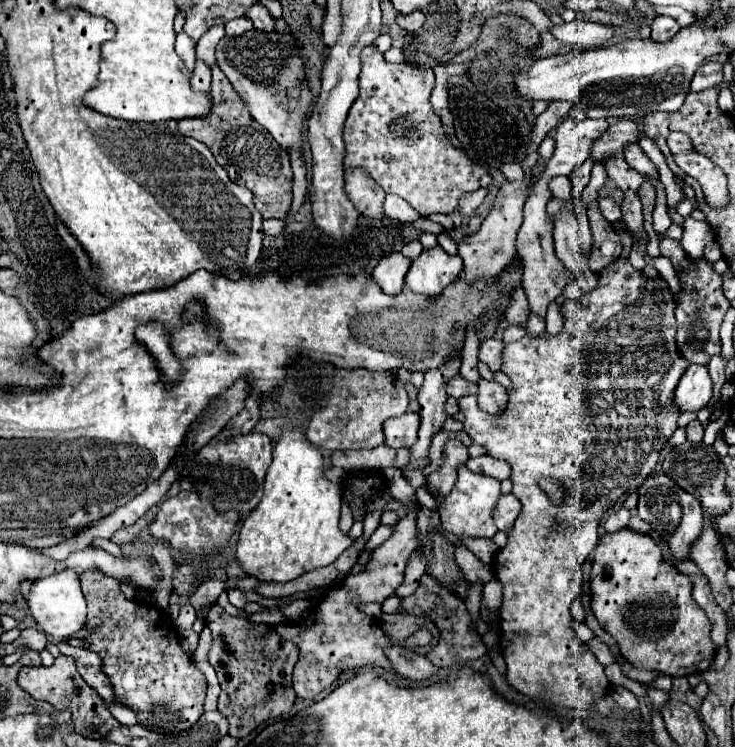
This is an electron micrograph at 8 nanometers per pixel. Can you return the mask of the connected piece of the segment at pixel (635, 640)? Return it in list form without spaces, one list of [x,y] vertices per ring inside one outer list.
[[[629,527],[615,533],[605,533],[595,547],[595,559],[591,565],[591,611],[599,623],[605,623],[621,649],[627,663],[659,671],[669,677],[683,677],[687,665],[687,651],[701,649],[701,633],[711,631],[707,615],[691,597],[693,583],[679,571],[667,571],[661,561],[661,547],[651,535],[641,535]]]

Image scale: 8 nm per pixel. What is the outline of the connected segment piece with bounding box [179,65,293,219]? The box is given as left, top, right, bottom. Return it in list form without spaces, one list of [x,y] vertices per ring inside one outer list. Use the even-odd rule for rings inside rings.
[[[213,65],[213,81],[211,81],[211,97],[213,97],[213,111],[211,115],[203,119],[183,119],[179,121],[179,133],[189,135],[201,143],[205,143],[211,153],[215,155],[217,163],[225,167],[229,177],[245,185],[255,195],[255,207],[261,211],[265,219],[285,219],[291,209],[293,193],[293,171],[289,163],[289,155],[271,139],[269,131],[265,127],[259,127],[251,115],[247,115],[247,109],[243,107],[243,101],[239,95],[235,95],[235,89],[231,83],[227,83],[227,77],[223,71]]]

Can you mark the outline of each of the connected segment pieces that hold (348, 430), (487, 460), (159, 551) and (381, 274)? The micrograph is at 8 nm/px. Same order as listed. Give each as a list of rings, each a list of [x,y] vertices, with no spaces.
[[[335,369],[331,377],[331,391],[327,393],[327,405],[317,409],[307,427],[307,439],[321,449],[375,449],[383,443],[383,423],[389,417],[407,413],[409,397],[405,385],[391,371],[369,371],[369,369]]]
[[[481,455],[481,457],[469,459],[467,467],[473,473],[483,473],[483,475],[489,475],[489,477],[493,477],[497,481],[505,481],[511,475],[511,469],[507,467],[507,463],[503,463],[499,459],[493,459],[489,455]]]
[[[161,541],[155,543],[155,547],[153,547],[153,559],[161,565],[163,571],[171,571],[173,559],[171,559],[171,553],[169,553],[167,543],[161,543]]]
[[[401,253],[387,255],[379,261],[379,265],[373,269],[373,279],[387,295],[397,295],[405,287],[405,275],[409,271],[409,259],[405,259]]]

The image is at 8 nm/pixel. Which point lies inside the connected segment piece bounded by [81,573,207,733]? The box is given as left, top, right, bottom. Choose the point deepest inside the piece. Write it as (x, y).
(168, 696)

